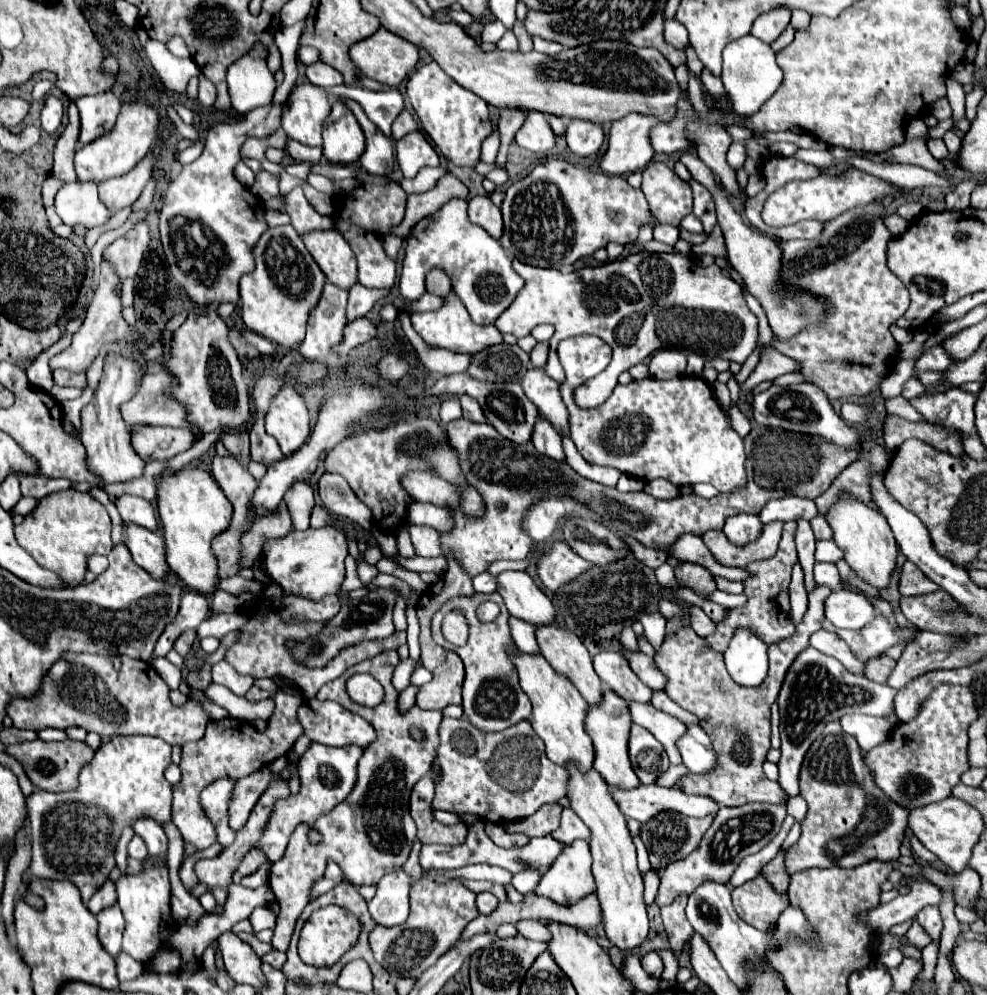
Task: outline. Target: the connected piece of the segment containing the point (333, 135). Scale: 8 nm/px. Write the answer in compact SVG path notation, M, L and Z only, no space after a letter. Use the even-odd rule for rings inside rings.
M342 103L332 105L332 112L324 124L324 156L334 164L358 162L366 148L366 138L354 114Z

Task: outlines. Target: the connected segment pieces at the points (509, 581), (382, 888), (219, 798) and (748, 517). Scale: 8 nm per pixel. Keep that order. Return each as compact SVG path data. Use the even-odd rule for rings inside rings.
M526 572L498 574L498 592L504 598L510 616L528 622L534 628L556 624L554 604Z
M394 870L378 882L378 892L368 902L368 910L378 926L392 928L408 918L410 886L412 880L404 874L404 870Z
M222 778L222 780L212 782L200 792L202 810L208 816L208 820L214 824L216 840L222 846L230 846L236 838L236 832L230 830L230 824L228 824L228 806L230 806L230 798L234 792L234 782L236 780Z
M734 514L726 518L726 524L722 528L722 532L738 546L758 538L760 530L762 530L762 522L756 518L756 514Z

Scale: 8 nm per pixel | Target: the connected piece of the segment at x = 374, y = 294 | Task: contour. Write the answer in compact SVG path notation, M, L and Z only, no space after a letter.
M356 284L350 288L350 298L348 298L348 324L350 320L356 320L360 316L366 316L374 302L380 300L382 296L386 296L390 290L368 290L362 284Z

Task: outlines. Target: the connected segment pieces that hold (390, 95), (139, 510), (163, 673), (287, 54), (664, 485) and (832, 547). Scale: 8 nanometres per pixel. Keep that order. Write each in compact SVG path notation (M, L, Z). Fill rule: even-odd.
M334 86L326 90L332 100L356 100L366 116L390 138L390 126L404 110L404 98L398 90L372 92L360 86Z
M120 496L116 500L116 508L122 516L124 522L128 524L142 524L144 528L150 528L150 530L158 530L160 528L160 522L158 522L158 514L154 510L154 506L144 500L144 498L138 498L138 496Z
M157 657L155 659L153 668L160 674L160 677L168 684L171 690L178 689L182 682L182 673L179 668L163 657Z
M300 20L298 24L290 26L290 28L282 28L278 30L278 34L274 36L274 44L278 46L280 54L282 54L282 64L284 64L284 82L282 86L276 90L274 94L274 102L284 102L284 98L288 98L294 82L296 82L296 50L298 50L298 38L300 32L304 28L304 20Z
M662 478L652 480L652 482L646 482L646 484L644 484L644 492L648 492L648 494L654 496L654 498L660 498L660 500L676 498L676 496L680 494L680 490L678 490L672 482L666 482L666 480L662 480Z
M818 540L816 542L816 562L838 562L842 560L842 550L836 546L834 540Z

